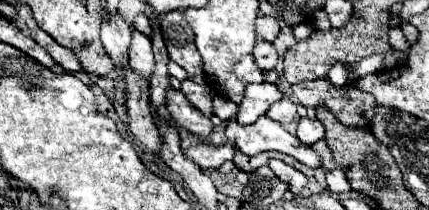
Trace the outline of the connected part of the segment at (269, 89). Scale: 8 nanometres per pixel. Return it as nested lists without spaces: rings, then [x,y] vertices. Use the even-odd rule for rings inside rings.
[[[260,82],[260,84],[248,84],[244,92],[244,100],[238,106],[236,120],[240,124],[252,124],[256,118],[264,116],[276,100],[280,100],[284,94],[278,90],[272,82]]]

